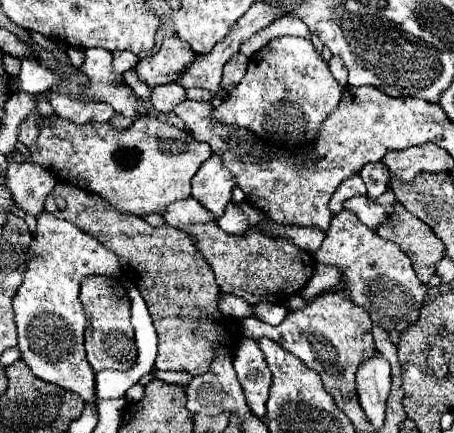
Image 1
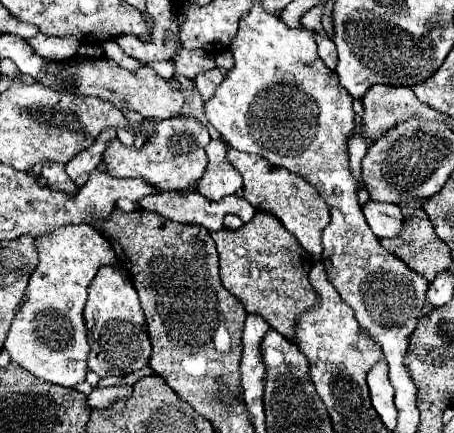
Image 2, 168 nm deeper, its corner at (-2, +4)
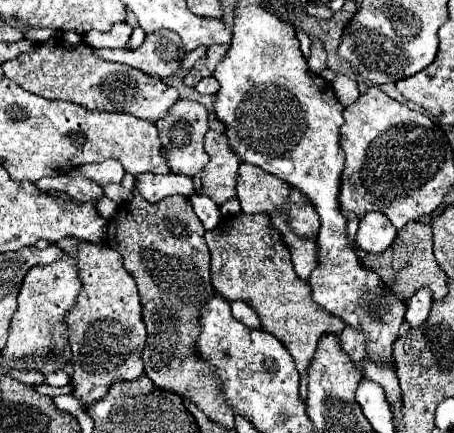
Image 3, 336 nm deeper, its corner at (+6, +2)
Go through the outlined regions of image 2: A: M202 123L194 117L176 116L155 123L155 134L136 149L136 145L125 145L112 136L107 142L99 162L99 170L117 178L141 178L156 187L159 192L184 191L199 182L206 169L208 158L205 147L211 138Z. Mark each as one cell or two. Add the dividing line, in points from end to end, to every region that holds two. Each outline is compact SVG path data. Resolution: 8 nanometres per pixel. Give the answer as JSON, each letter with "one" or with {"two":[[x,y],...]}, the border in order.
{"A":"one"}

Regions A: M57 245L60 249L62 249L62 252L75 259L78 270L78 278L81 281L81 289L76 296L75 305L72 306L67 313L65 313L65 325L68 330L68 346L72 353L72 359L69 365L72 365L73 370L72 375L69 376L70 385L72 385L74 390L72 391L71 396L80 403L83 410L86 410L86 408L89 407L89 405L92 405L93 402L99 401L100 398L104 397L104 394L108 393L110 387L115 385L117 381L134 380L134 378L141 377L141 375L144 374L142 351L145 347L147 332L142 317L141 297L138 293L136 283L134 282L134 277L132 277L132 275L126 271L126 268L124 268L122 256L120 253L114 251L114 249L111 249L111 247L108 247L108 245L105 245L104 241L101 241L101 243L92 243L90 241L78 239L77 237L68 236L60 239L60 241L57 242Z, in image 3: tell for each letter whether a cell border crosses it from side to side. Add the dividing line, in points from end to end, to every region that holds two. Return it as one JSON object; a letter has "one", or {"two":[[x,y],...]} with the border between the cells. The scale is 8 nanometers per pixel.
{"A":"one"}

